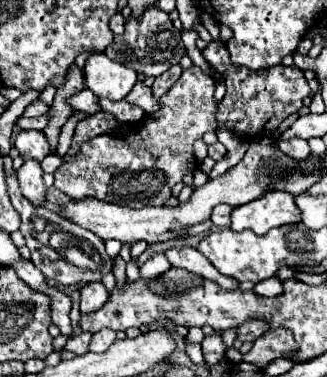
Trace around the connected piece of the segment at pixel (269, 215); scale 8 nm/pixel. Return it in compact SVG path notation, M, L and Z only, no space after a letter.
M267 192L259 200L233 208L231 214L231 230L241 232L249 228L259 236L267 234L271 228L297 222L301 222L301 214L295 206L295 198L287 192Z

